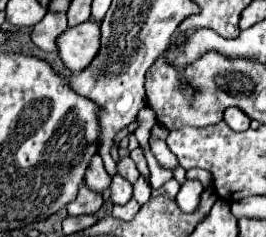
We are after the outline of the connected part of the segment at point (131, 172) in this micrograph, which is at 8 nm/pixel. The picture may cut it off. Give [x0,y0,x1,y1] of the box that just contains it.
[118,157,140,183]

